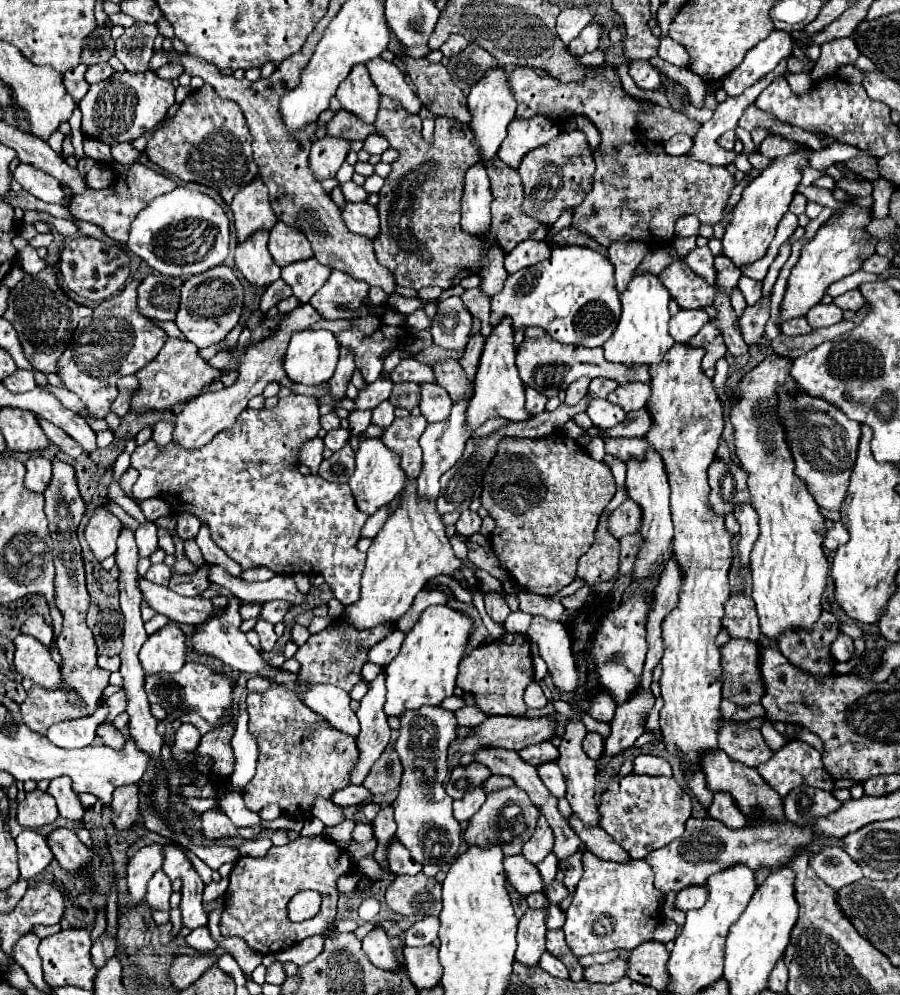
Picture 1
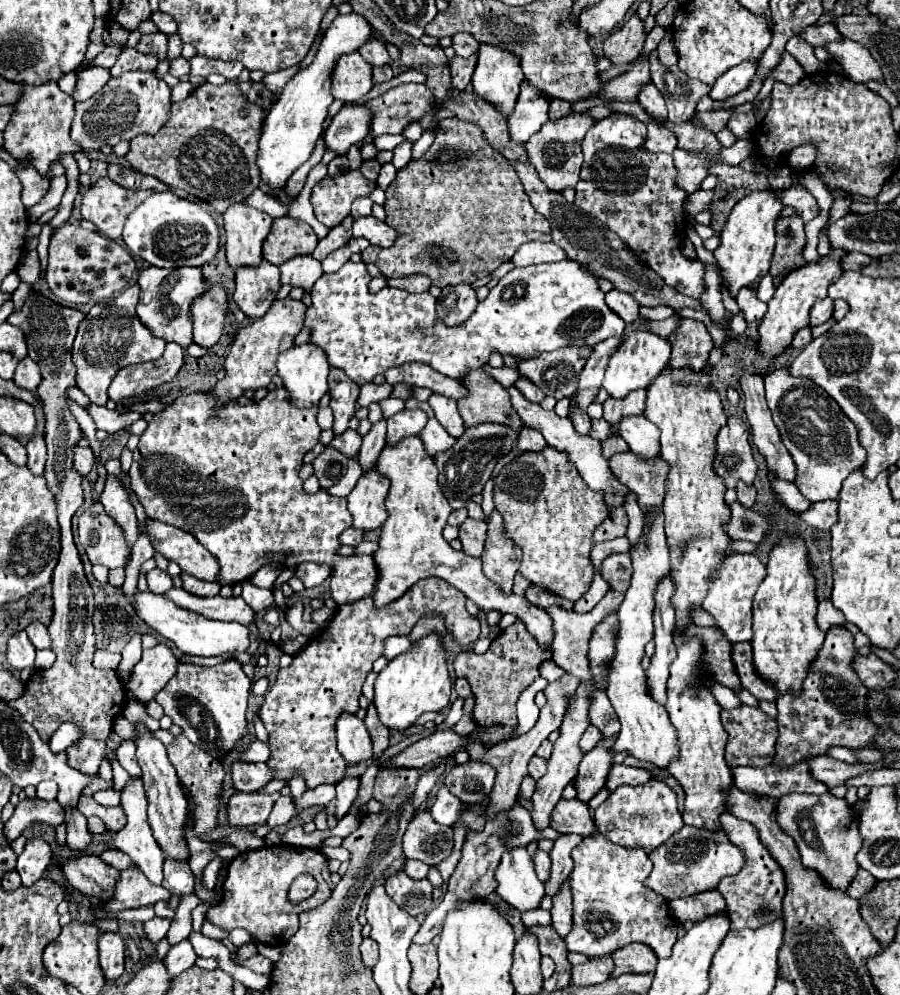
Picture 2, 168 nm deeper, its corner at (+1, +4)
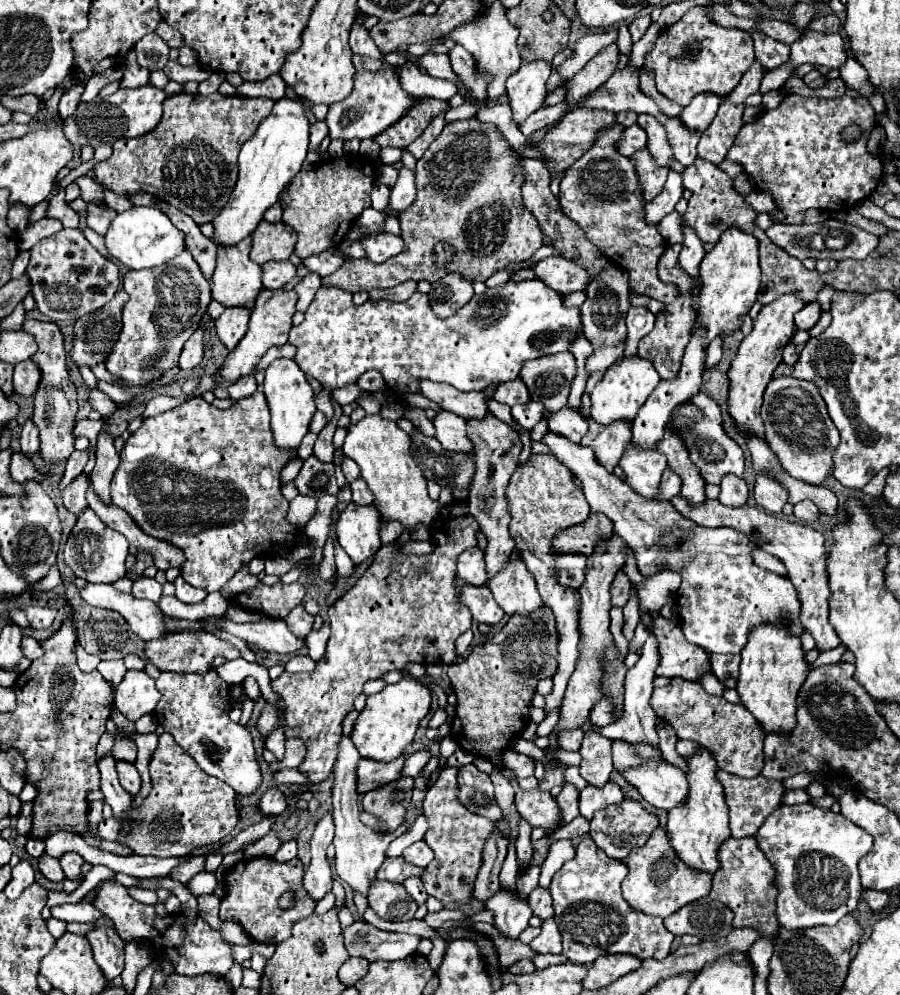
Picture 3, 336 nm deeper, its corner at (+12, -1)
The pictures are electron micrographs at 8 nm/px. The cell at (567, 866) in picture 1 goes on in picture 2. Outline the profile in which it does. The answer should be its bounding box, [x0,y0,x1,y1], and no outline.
[552,878,572,938]

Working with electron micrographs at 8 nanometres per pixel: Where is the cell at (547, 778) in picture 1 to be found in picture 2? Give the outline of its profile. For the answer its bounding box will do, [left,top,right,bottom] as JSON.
[528,756,546,780]

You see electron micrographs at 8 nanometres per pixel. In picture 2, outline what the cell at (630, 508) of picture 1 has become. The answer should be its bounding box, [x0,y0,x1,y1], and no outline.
[594,506,628,542]

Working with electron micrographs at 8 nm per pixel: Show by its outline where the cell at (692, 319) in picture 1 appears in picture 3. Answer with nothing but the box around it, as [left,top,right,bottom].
[587,343,625,373]

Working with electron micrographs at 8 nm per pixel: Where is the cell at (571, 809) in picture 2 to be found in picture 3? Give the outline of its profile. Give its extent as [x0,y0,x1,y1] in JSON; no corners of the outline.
[515,789,559,831]

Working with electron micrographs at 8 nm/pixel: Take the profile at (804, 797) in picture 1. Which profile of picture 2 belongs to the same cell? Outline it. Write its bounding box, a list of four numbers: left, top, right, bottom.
[776,794,862,890]

